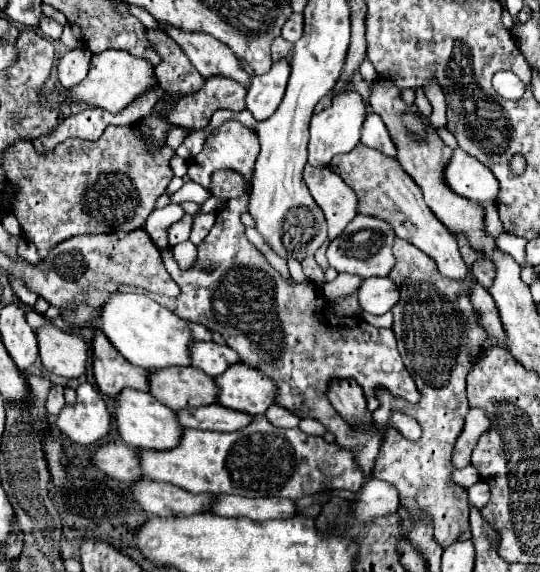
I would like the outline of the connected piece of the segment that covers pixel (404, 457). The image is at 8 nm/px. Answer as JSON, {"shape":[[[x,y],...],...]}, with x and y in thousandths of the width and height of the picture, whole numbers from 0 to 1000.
{"shape":[[[731,414],[728,446],[731,467],[724,470],[720,488],[731,491],[743,512],[724,540],[731,554],[728,579],[746,635],[776,673],[780,701],[769,708],[702,708],[702,715],[691,719],[691,736],[709,747],[720,740],[724,715],[743,715],[776,736],[783,760],[776,771],[754,771],[739,753],[717,747],[691,834],[724,844],[739,858],[743,879],[757,890],[798,897],[798,904],[806,904],[806,942],[824,960],[843,949],[850,935],[869,928],[865,855],[835,844],[835,827],[843,823],[835,813],[835,792],[857,750],[861,726],[869,722],[861,656],[865,645],[872,645],[880,610],[898,600],[902,586],[883,568],[883,551],[872,540],[872,530],[865,530],[861,495],[817,484],[806,470],[806,456],[750,418]]]}

